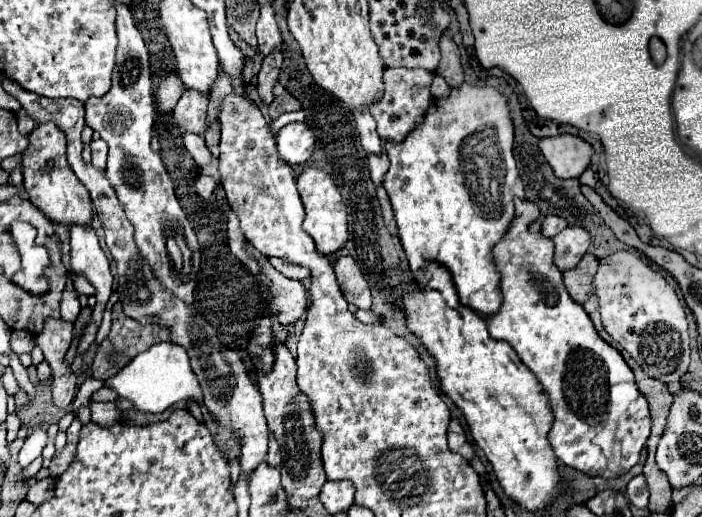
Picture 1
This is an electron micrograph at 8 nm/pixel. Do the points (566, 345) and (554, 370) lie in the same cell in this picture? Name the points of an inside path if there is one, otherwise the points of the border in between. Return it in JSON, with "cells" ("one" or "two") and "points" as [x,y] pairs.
{"cells":"one","points":[[560,358]]}

